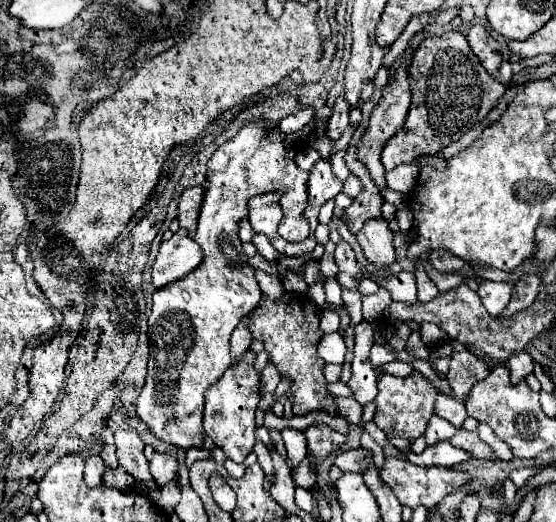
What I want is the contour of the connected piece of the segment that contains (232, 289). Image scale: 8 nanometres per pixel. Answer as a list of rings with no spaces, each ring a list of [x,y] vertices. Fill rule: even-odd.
[[[313,117],[303,129],[285,135],[283,131],[277,131],[275,141],[271,139],[271,129],[265,125],[265,119],[247,121],[239,129],[239,133],[221,145],[211,159],[207,161],[207,185],[203,195],[203,205],[197,221],[197,233],[195,241],[203,249],[203,261],[197,269],[193,269],[187,277],[181,277],[179,281],[173,281],[171,285],[165,285],[163,289],[157,289],[153,293],[153,307],[149,315],[149,375],[147,383],[137,399],[137,415],[151,427],[151,431],[163,439],[165,443],[179,445],[183,449],[187,447],[201,447],[203,443],[203,393],[205,389],[223,375],[223,369],[231,365],[229,357],[229,337],[237,323],[251,313],[259,301],[261,301],[261,289],[255,279],[255,271],[251,265],[247,265],[247,255],[243,251],[243,243],[239,239],[239,223],[247,219],[247,201],[255,195],[263,195],[267,191],[279,191],[281,193],[281,207],[285,207],[287,213],[295,209],[295,213],[301,213],[307,207],[307,177],[303,169],[297,167],[295,155],[307,137],[317,127],[319,117]]]

